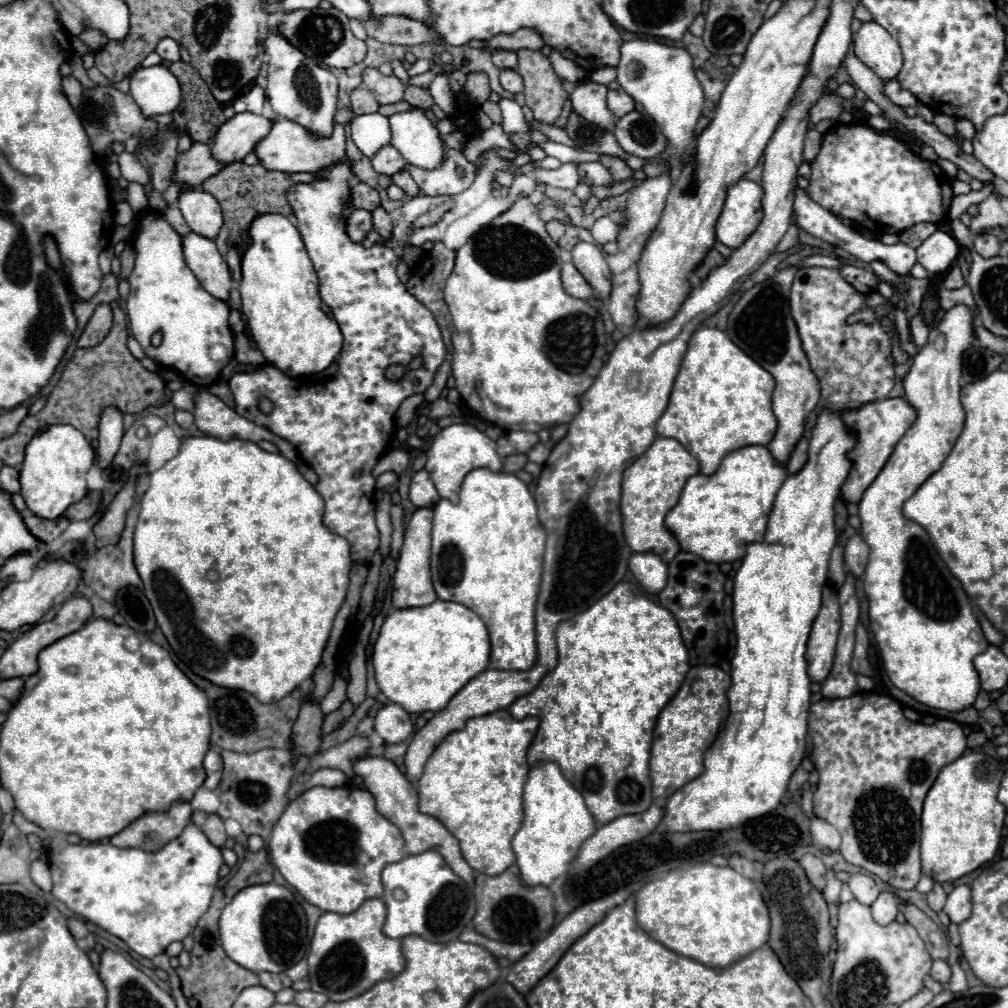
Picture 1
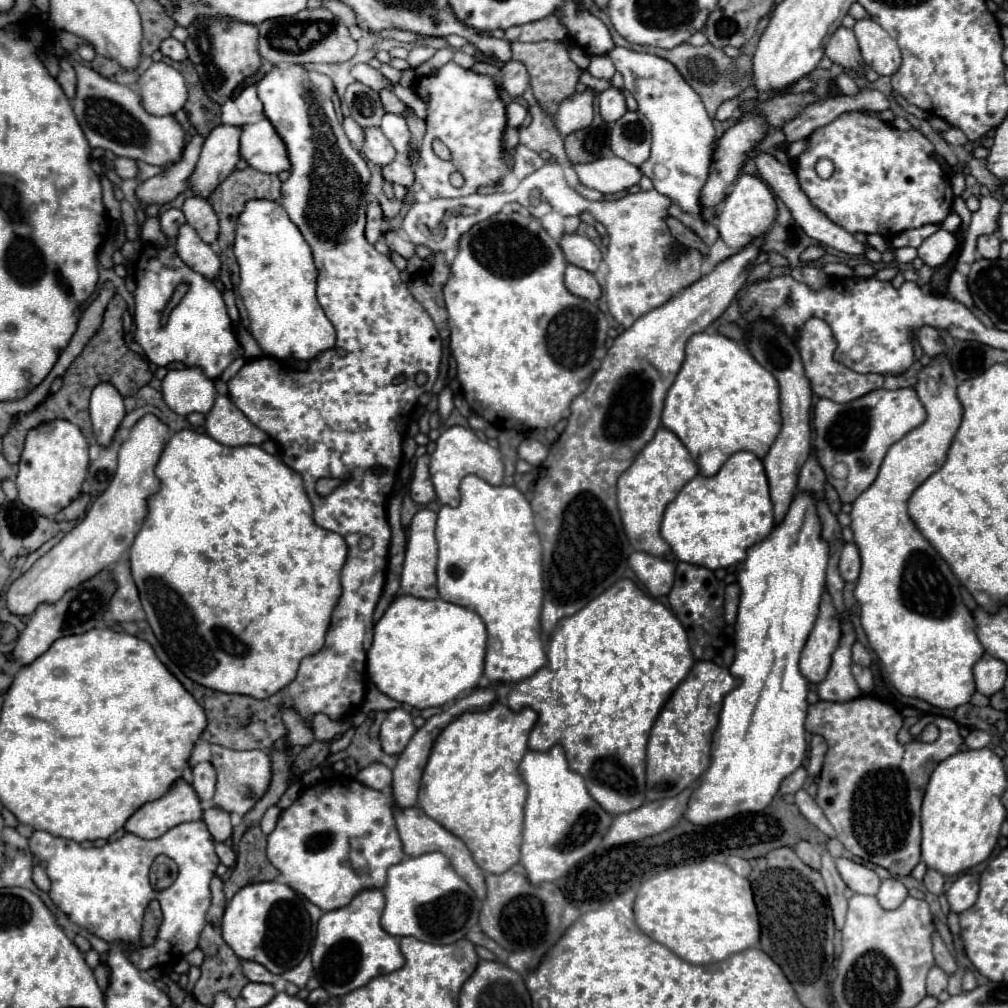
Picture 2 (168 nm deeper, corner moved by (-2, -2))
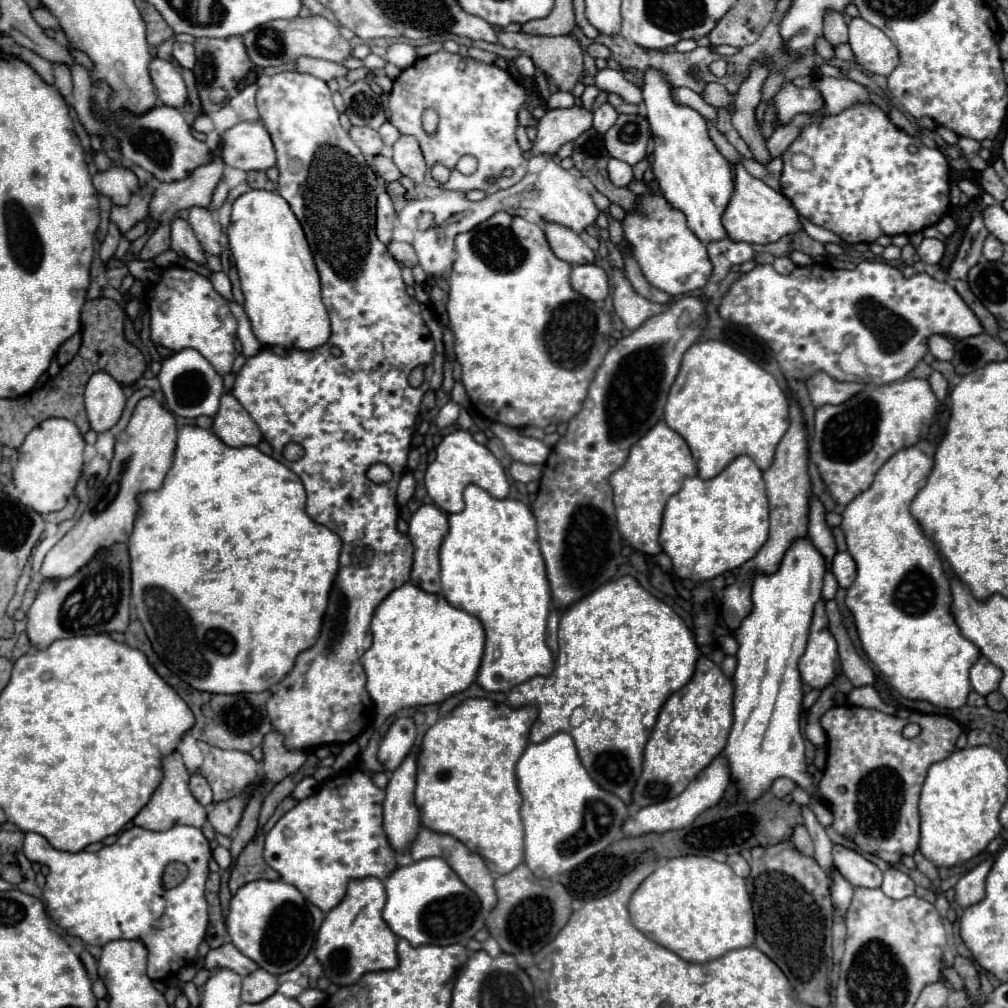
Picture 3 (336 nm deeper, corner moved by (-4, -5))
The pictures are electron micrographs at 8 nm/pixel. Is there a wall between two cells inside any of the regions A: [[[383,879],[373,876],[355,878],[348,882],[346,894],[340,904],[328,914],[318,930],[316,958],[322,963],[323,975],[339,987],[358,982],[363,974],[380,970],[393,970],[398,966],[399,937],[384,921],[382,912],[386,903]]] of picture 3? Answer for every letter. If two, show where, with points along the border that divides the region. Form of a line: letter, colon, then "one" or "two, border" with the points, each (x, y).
A: one

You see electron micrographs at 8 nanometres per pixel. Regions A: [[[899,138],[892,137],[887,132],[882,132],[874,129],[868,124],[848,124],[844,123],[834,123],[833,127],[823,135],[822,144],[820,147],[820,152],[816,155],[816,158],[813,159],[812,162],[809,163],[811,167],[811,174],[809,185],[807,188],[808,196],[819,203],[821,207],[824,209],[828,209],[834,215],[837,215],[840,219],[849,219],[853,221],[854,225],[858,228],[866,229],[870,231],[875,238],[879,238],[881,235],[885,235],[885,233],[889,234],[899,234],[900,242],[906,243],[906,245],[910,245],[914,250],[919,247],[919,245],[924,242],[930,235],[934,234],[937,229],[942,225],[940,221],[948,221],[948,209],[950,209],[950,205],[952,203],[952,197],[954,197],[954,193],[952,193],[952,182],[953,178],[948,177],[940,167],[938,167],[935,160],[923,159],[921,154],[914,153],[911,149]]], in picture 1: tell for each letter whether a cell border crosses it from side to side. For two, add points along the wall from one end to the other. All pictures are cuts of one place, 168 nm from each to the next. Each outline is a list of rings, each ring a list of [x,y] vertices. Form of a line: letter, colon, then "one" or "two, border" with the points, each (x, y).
A: two, border (939, 225), (933, 222), (920, 221), (902, 230), (899, 234)

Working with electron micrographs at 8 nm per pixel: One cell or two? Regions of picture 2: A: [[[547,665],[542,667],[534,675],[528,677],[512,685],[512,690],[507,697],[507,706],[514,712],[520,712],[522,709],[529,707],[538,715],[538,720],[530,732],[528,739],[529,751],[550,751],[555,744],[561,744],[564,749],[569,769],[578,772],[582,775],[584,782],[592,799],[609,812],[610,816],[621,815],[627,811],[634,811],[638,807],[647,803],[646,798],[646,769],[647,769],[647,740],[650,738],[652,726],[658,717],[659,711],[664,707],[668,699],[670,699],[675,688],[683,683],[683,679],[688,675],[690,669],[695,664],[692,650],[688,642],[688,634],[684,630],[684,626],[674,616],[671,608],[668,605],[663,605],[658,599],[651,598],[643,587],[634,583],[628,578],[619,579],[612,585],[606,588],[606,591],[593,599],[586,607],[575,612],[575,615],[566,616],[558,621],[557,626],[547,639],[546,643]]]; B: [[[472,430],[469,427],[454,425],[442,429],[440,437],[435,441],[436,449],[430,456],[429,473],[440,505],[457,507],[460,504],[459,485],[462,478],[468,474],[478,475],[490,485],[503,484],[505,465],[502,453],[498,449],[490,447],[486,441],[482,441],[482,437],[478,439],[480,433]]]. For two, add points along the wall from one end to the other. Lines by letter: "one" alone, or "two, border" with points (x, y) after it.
A: one
B: one

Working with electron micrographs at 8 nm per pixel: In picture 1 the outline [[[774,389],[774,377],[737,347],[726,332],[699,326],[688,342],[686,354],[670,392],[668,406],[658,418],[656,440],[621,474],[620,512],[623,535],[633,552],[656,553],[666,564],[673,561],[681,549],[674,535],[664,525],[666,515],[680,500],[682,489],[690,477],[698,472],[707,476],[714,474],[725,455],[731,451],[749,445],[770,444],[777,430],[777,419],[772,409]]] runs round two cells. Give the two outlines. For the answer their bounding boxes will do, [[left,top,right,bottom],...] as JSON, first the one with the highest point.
[[657,326,777,475],[620,436,700,564]]

